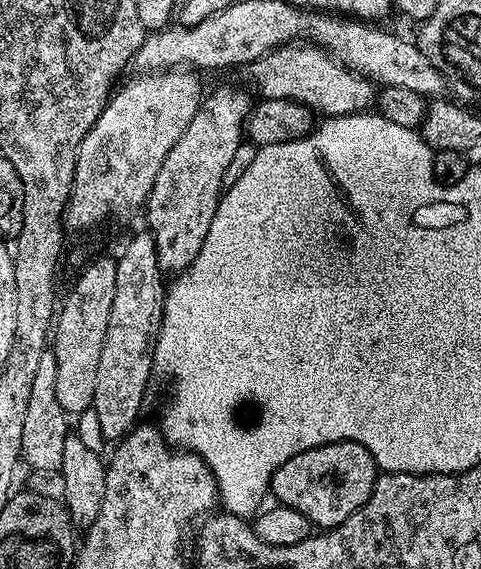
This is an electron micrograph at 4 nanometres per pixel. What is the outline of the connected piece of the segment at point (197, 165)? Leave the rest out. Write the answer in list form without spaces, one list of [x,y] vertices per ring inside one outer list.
[[[215,90],[212,94],[210,91],[199,103],[193,120],[189,120],[189,128],[181,132],[181,140],[177,140],[177,144],[169,148],[169,156],[165,156],[165,164],[161,164],[161,172],[157,172],[157,180],[145,203],[146,229],[157,244],[160,270],[182,272],[191,265],[197,252],[201,252],[201,244],[205,244],[205,236],[209,236],[209,224],[213,224],[213,216],[219,207],[219,199],[223,196],[225,168],[229,168],[233,155],[237,153],[237,148],[245,141],[247,115],[251,113],[252,105],[253,98],[250,98],[243,90]]]

